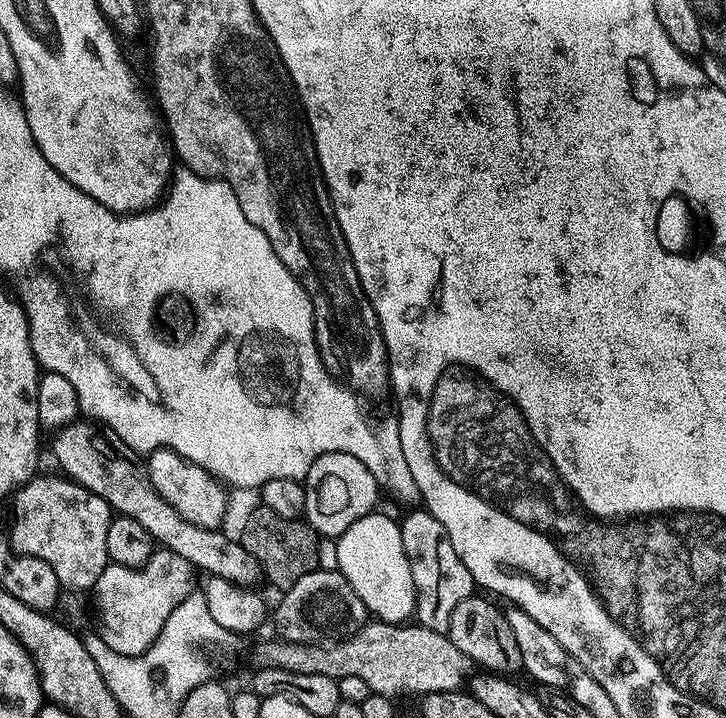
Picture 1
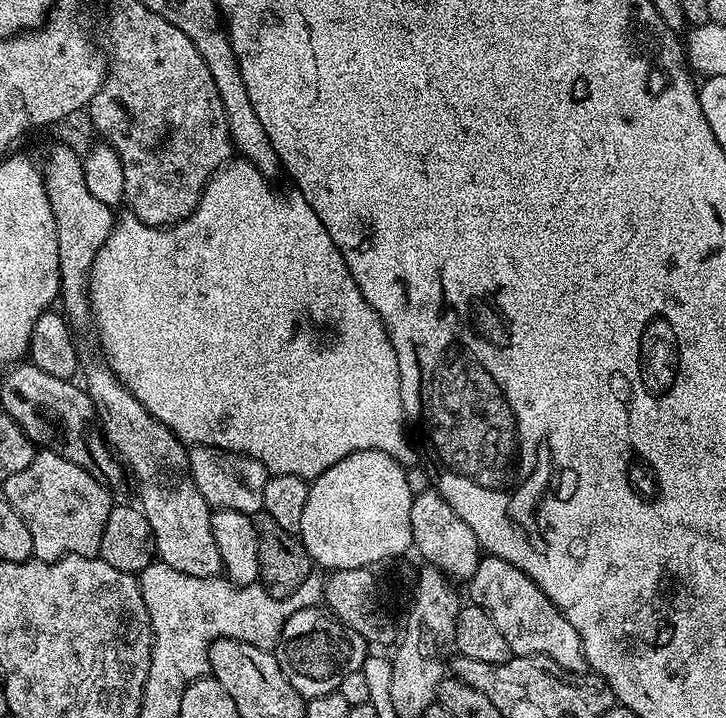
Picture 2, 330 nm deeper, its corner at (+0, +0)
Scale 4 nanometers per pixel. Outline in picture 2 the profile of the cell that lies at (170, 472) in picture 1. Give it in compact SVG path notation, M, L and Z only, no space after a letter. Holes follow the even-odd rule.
M192 446L188 448L188 472L194 478L194 486L198 486L198 494L202 494L213 509L238 510L250 517L263 509L262 490L266 490L270 474L262 462L254 458L221 448Z

